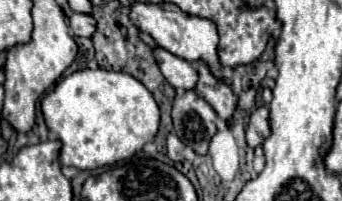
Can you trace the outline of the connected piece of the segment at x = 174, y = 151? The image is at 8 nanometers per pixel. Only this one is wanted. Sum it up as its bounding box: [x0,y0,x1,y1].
[166,133,184,161]

